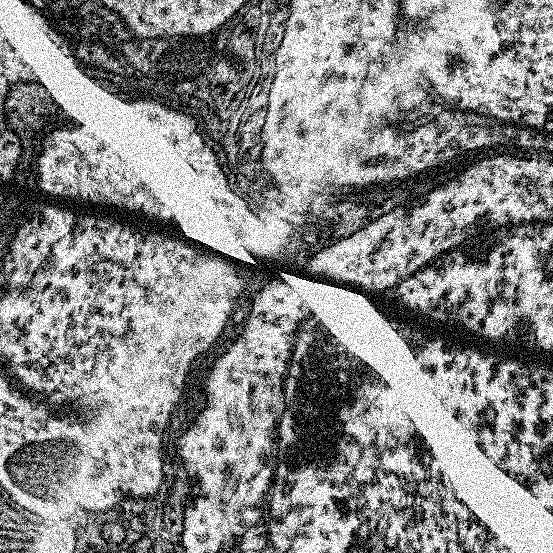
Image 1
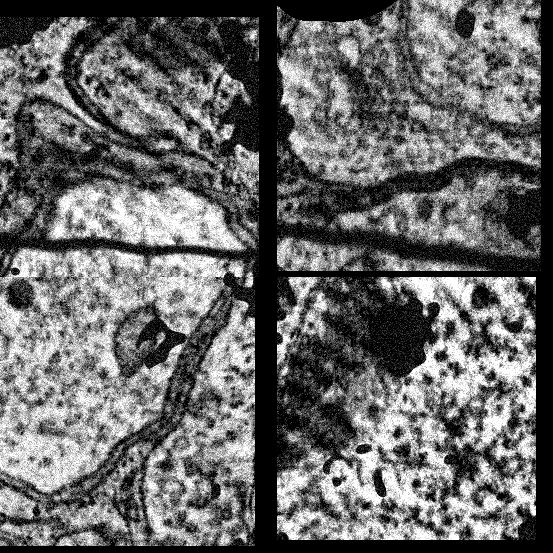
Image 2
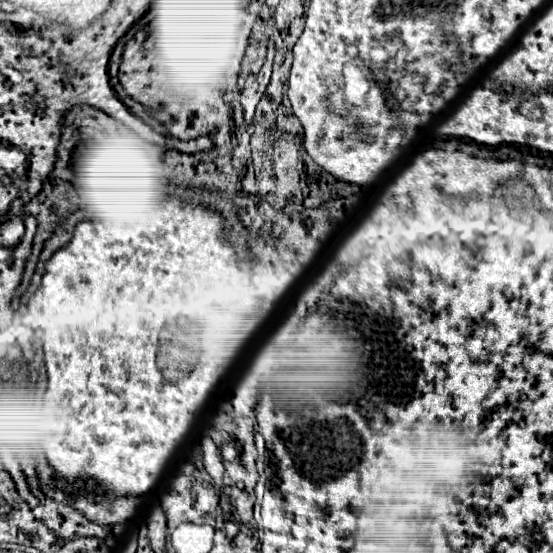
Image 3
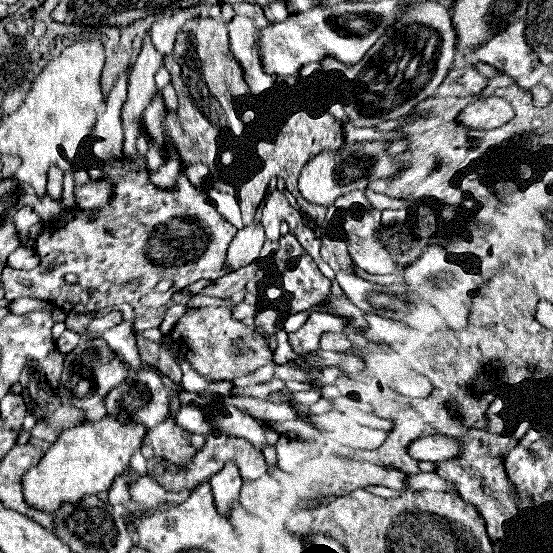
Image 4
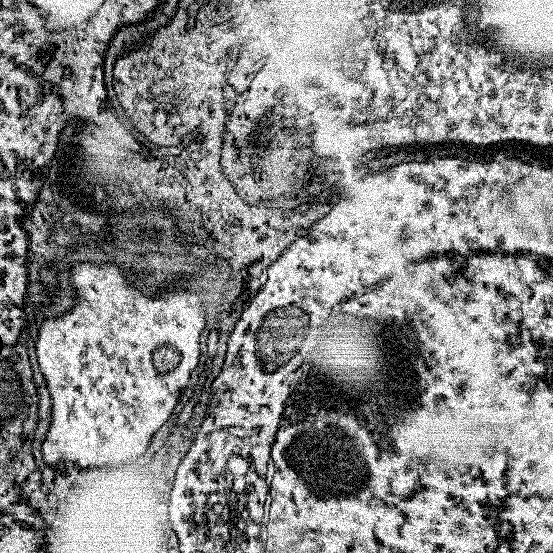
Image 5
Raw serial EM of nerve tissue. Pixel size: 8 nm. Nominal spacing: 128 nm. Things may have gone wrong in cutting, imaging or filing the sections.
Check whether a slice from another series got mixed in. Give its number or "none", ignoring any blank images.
4

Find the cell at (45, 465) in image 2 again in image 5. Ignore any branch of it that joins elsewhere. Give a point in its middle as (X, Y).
(110, 399)

